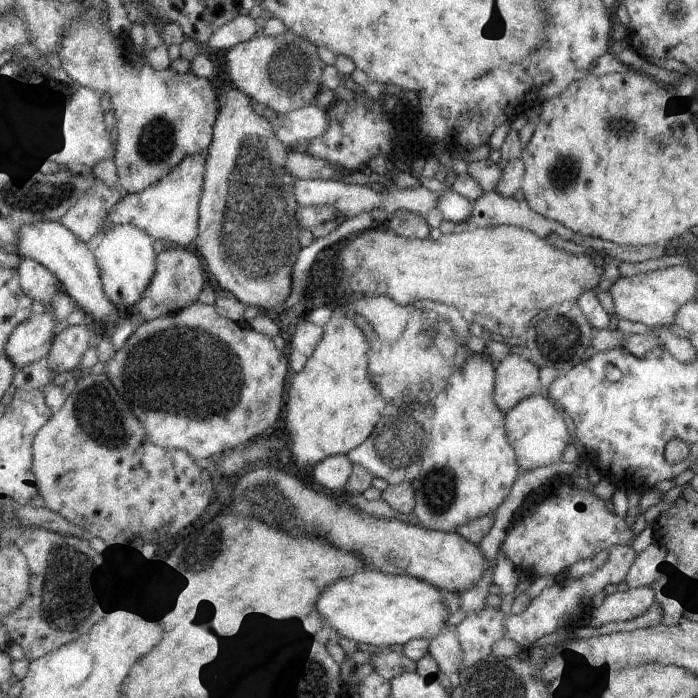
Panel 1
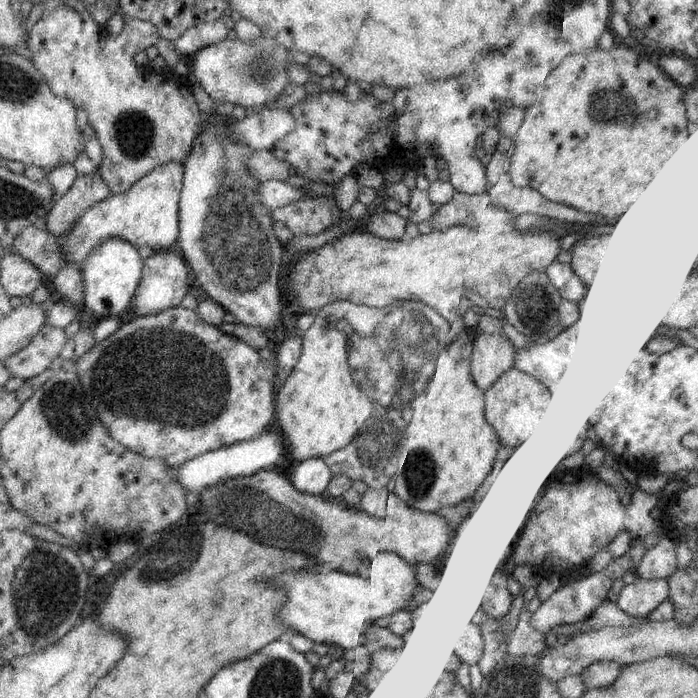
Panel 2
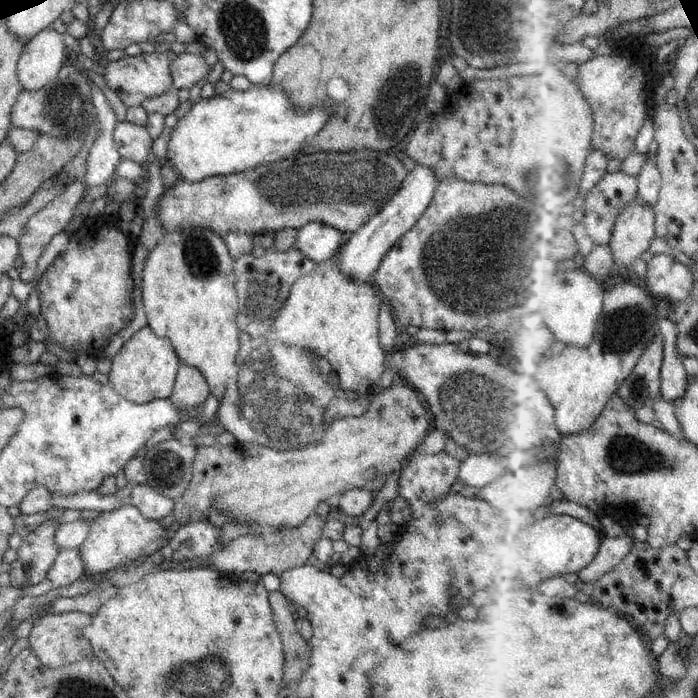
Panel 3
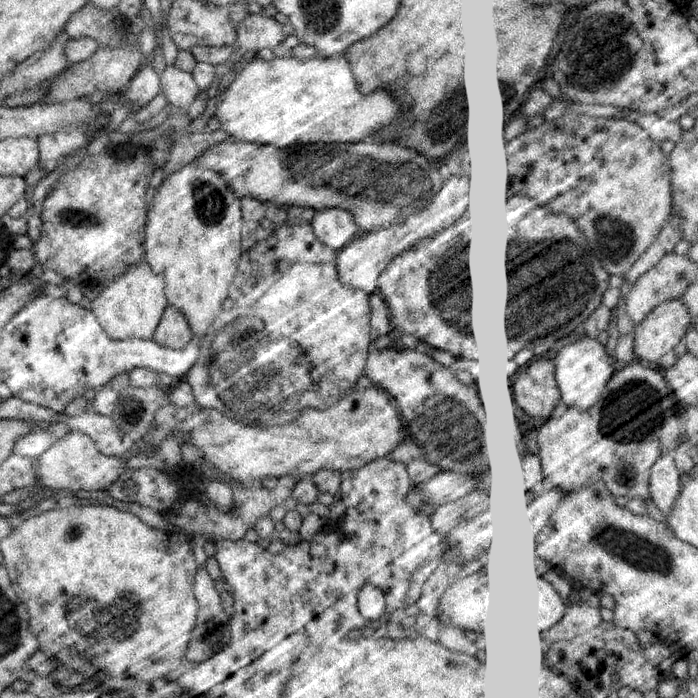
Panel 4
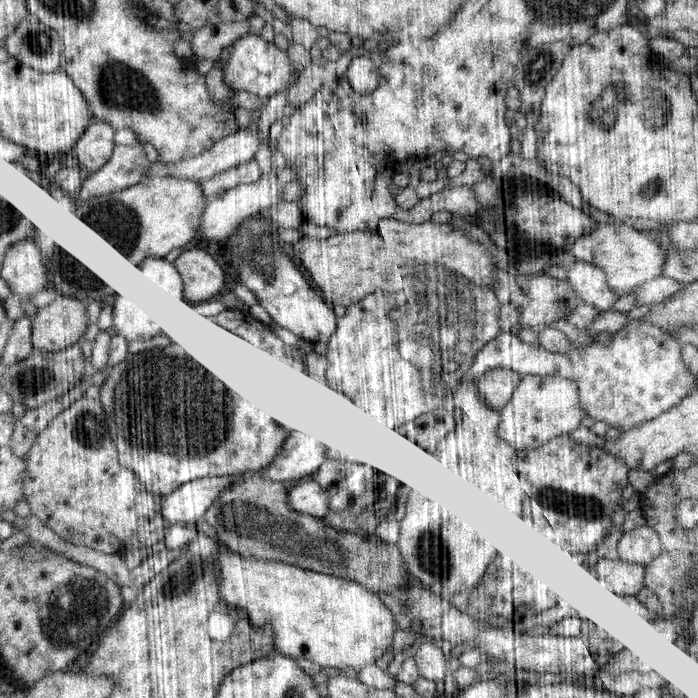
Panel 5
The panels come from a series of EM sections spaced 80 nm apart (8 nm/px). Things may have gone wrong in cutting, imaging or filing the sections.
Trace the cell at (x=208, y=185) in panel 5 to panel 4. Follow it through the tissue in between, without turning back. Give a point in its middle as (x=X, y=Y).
(x=446, y=516)

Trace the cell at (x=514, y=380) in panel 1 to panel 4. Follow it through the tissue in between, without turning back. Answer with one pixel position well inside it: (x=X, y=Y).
(x=173, y=330)

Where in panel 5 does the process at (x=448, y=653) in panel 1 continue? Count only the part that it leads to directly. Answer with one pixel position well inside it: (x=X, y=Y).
(x=431, y=664)

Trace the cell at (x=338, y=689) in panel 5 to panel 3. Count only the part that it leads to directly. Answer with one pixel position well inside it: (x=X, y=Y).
(x=187, y=70)

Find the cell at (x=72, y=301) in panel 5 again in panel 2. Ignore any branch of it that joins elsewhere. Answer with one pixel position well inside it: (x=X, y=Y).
(x=18, y=330)

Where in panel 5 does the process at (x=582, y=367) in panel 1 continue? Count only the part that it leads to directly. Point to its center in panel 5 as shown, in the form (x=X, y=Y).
(x=639, y=374)

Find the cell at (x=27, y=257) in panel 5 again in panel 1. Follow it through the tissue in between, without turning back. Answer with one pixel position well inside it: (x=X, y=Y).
(x=41, y=284)

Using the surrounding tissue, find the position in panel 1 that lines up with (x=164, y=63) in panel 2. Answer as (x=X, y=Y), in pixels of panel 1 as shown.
(x=188, y=61)

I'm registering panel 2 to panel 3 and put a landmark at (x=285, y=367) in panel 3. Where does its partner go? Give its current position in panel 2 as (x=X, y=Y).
(x=388, y=373)

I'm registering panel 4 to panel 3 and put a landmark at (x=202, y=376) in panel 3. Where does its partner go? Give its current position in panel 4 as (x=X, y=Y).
(x=184, y=328)

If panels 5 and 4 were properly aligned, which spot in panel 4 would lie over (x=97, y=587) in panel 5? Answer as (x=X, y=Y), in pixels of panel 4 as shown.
(x=579, y=82)

